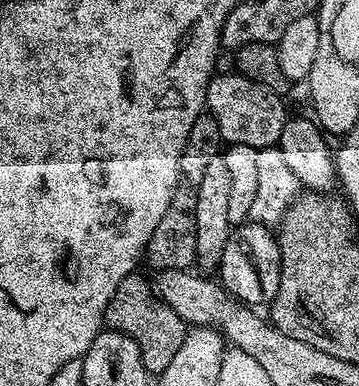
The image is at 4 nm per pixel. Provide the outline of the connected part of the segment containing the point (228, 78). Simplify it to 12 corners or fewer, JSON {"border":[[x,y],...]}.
{"border":[[234,71],[213,75],[207,111],[225,145],[280,143],[285,101]]}

